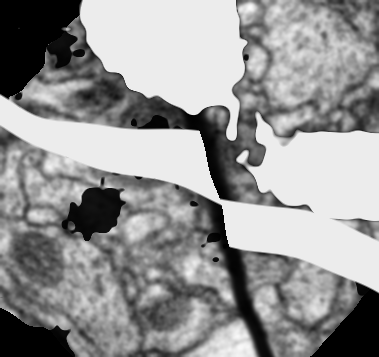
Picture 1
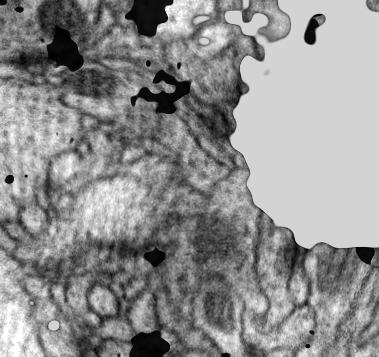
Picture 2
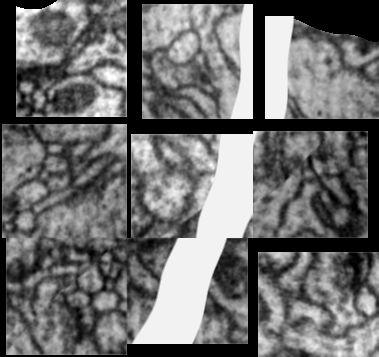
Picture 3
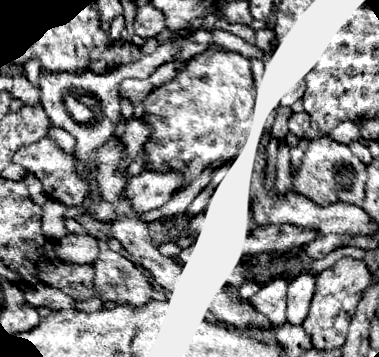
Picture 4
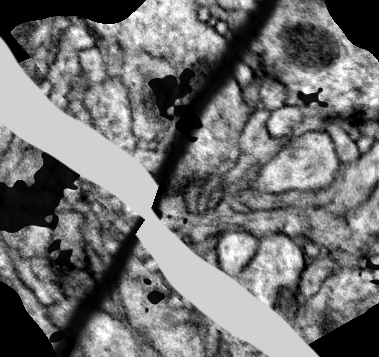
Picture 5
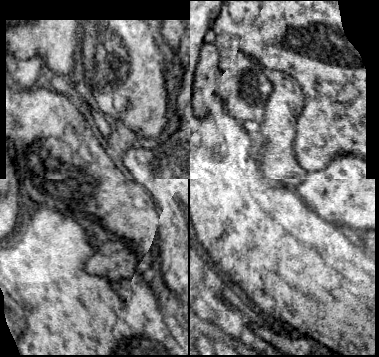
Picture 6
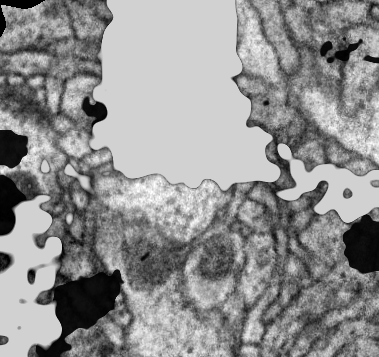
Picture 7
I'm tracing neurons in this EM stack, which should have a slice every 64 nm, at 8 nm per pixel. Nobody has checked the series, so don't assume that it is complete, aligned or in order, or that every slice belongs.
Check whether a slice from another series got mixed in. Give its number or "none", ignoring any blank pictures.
6

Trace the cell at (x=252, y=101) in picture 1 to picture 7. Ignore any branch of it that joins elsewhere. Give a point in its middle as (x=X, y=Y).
(x=77, y=144)

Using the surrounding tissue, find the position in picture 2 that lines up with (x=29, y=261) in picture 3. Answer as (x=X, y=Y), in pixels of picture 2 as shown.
(x=66, y=254)

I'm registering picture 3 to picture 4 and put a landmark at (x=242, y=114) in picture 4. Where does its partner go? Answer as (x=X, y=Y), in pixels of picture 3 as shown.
(x=86, y=196)

